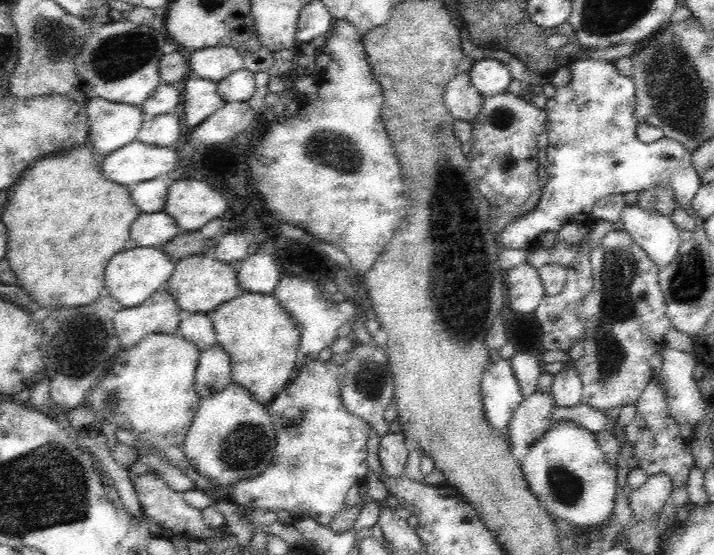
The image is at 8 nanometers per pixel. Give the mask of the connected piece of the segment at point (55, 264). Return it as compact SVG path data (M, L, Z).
M89 142L82 146L76 146L72 148L72 150L60 152L60 154L48 155L36 161L36 164L32 164L32 166L22 174L20 182L14 186L12 198L10 198L10 200L6 202L6 206L4 206L2 222L4 222L4 226L7 228L8 239L5 260L8 260L10 268L14 271L16 277L15 283L20 286L22 290L30 294L40 306L44 306L44 308L76 308L94 302L100 297L100 292L104 290L104 268L106 268L110 256L114 256L116 252L122 252L124 249L127 250L138 247L136 242L129 238L129 232L132 223L138 218L141 210L132 202L129 187L117 183L112 184L112 180L107 180L106 176L102 174L100 166L101 158L101 154L96 152Z

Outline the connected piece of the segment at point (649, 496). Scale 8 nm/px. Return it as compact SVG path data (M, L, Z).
M656 473L650 475L640 488L630 490L627 497L636 519L644 522L660 512L673 487L672 477L668 473Z

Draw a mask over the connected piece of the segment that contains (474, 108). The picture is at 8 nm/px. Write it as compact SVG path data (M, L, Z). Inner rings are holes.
M463 66L448 82L444 92L444 103L450 115L458 120L472 122L480 112L485 96L472 85L467 66Z

